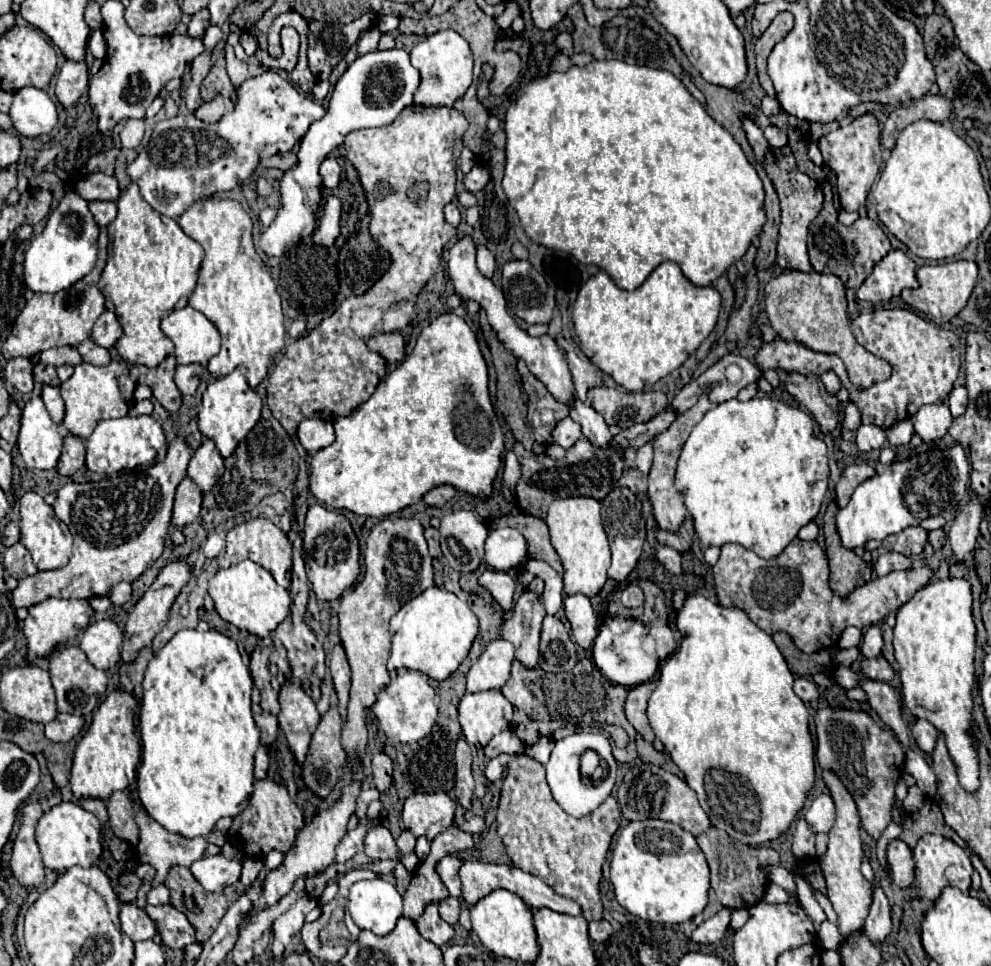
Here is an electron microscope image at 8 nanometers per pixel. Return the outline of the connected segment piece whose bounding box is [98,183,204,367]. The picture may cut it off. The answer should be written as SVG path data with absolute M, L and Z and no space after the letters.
M130 183L128 189L122 191L116 205L118 205L118 217L108 225L108 237L110 237L108 263L102 271L98 287L105 297L106 309L116 313L124 329L122 339L116 343L118 353L130 363L156 367L164 357L168 357L174 351L174 343L162 333L160 321L164 313L172 311L182 297L188 299L192 295L196 281L198 281L198 267L200 267L204 251L194 239L190 239L180 229L180 225L174 219L164 217L158 211L154 211L140 195L136 183Z

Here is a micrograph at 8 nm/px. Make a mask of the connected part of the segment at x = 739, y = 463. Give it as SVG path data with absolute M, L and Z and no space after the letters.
M754 397L750 401L730 399L726 403L720 403L720 405L712 407L704 415L704 419L694 427L694 431L690 433L690 437L684 443L684 449L680 453L680 459L678 459L676 487L686 493L686 507L692 513L696 535L698 535L698 539L704 547L710 547L710 545L722 547L724 543L738 543L744 549L754 551L762 559L772 559L772 557L780 555L784 551L784 547L798 535L798 531L818 515L822 499L824 499L826 489L828 489L828 449L826 449L826 443L814 433L812 417L808 413L804 413L802 409L786 405L786 403L782 403L778 399L772 399L772 397Z

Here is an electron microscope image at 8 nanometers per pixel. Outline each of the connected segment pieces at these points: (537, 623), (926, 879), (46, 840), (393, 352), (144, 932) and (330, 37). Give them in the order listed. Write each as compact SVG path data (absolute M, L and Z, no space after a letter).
M526 589L516 601L512 617L502 625L502 637L516 647L516 659L524 667L536 667L538 663L538 641L544 615L542 595Z
M924 835L918 839L918 845L914 847L914 861L916 861L916 883L926 899L936 901L946 885L954 885L964 893L970 891L970 875L974 869L970 863L970 855L958 843L942 835Z
M60 803L46 811L38 825L36 825L36 841L42 853L44 867L50 871L62 873L68 867L80 865L80 867L92 867L100 853L102 853L102 839L100 839L100 821L96 815L84 811L78 803Z
M380 333L368 339L368 349L380 353L388 363L398 363L406 355L406 341L400 333Z
M124 903L120 911L120 923L122 931L136 943L136 941L146 941L156 935L156 925L152 919L146 915L146 911L138 909L136 903Z
M366 11L352 23L308 23L308 63L310 71L318 81L326 81L332 69L344 59L348 49L358 41L358 37L368 31L376 21L374 11Z

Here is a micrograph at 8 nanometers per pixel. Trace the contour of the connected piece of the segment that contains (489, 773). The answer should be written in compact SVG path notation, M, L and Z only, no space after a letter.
M498 755L498 757L494 757L494 759L490 759L490 763L486 765L486 779L488 781L500 781L502 779L502 775L504 775L504 771L506 771L506 767L508 767L508 763L510 763L510 755Z

